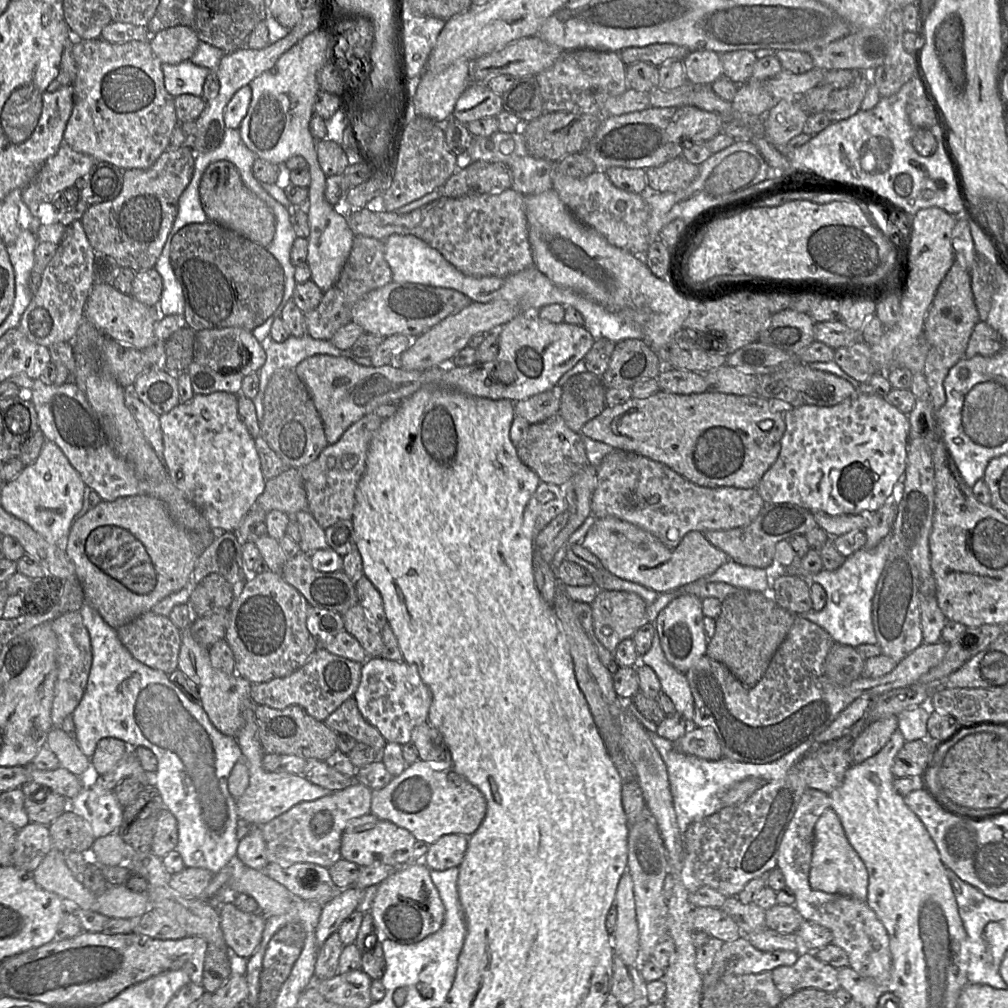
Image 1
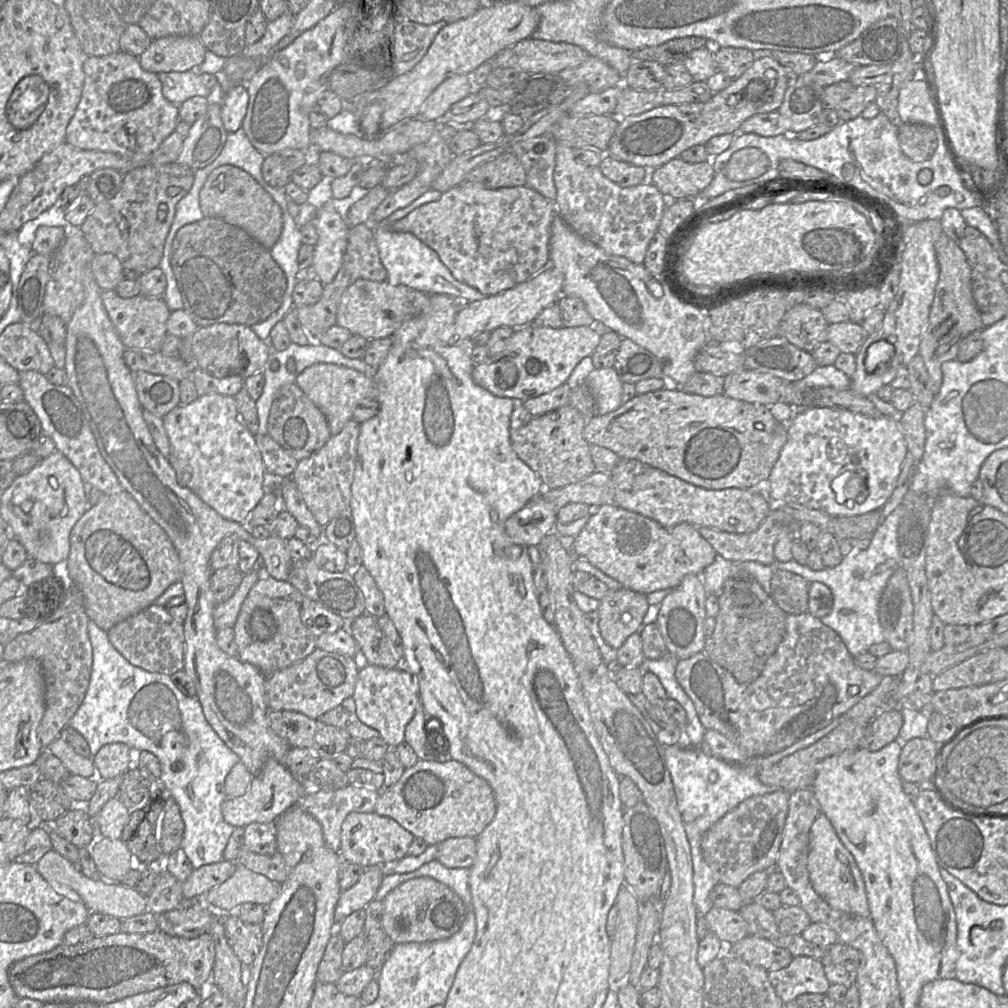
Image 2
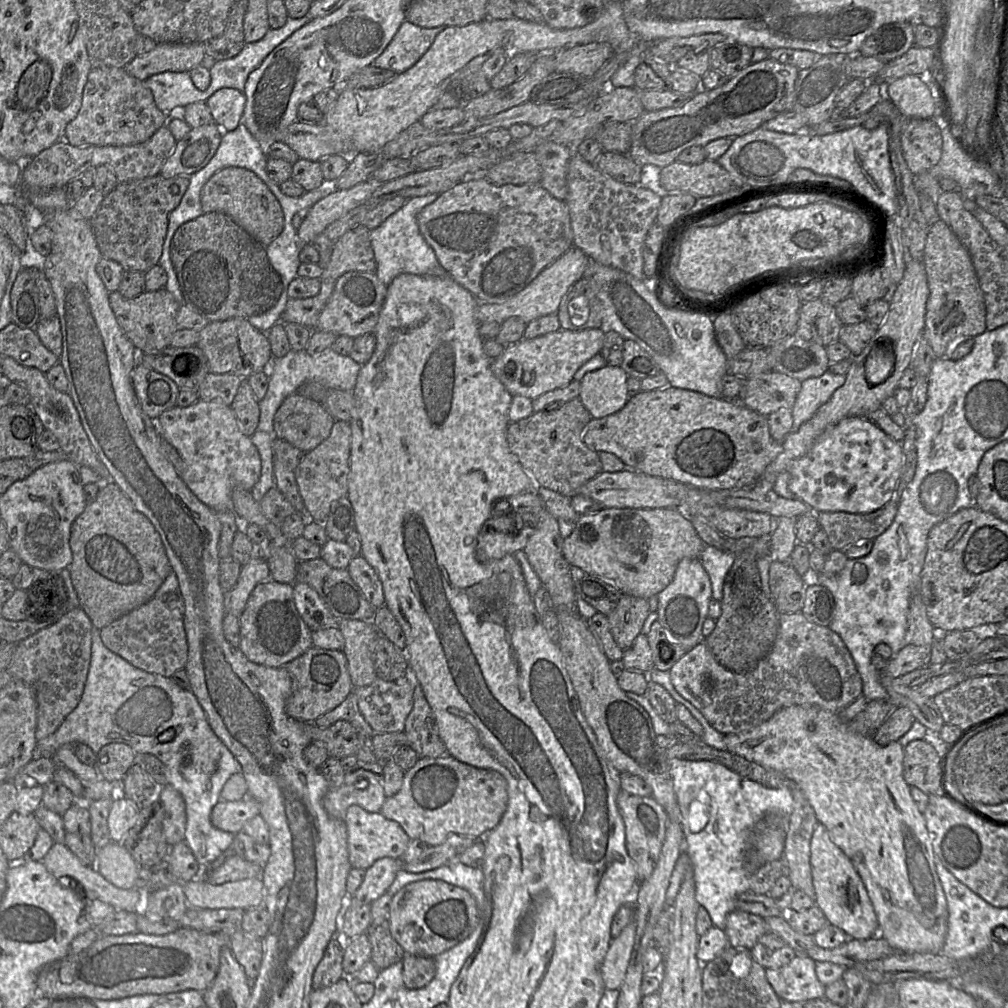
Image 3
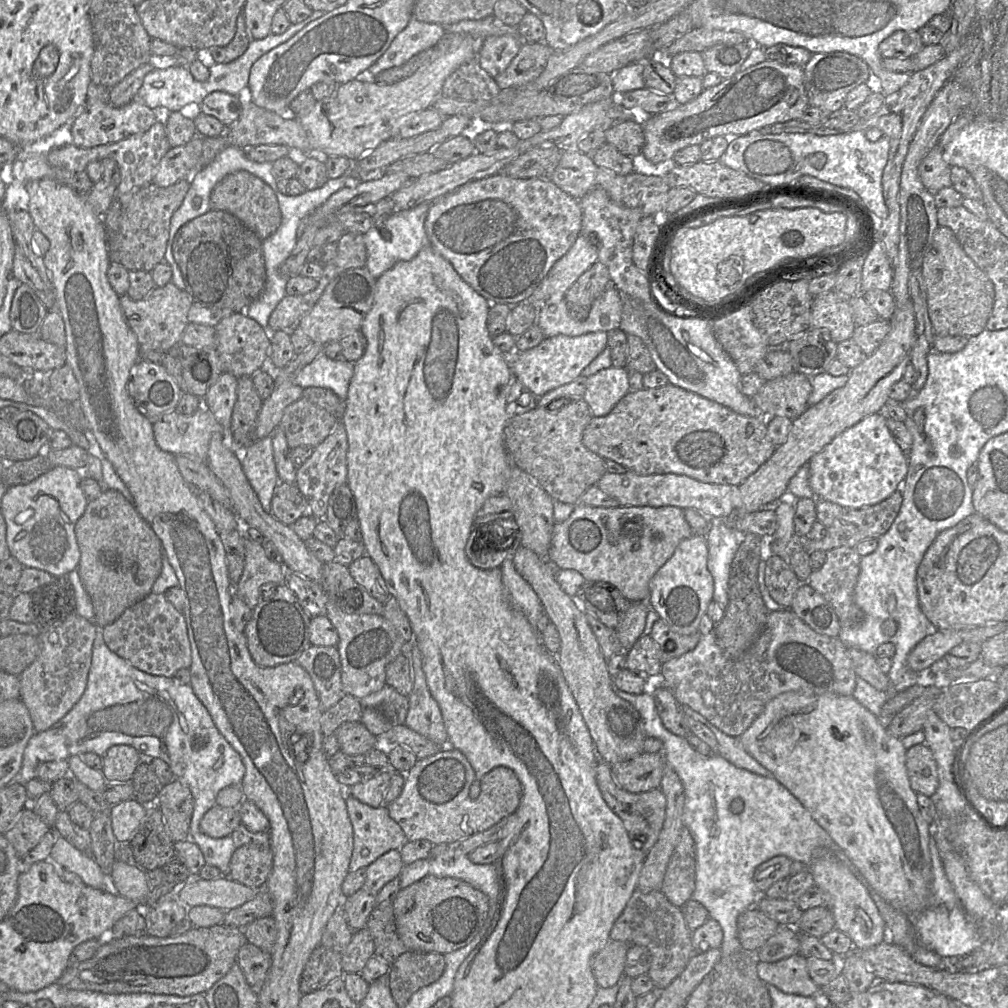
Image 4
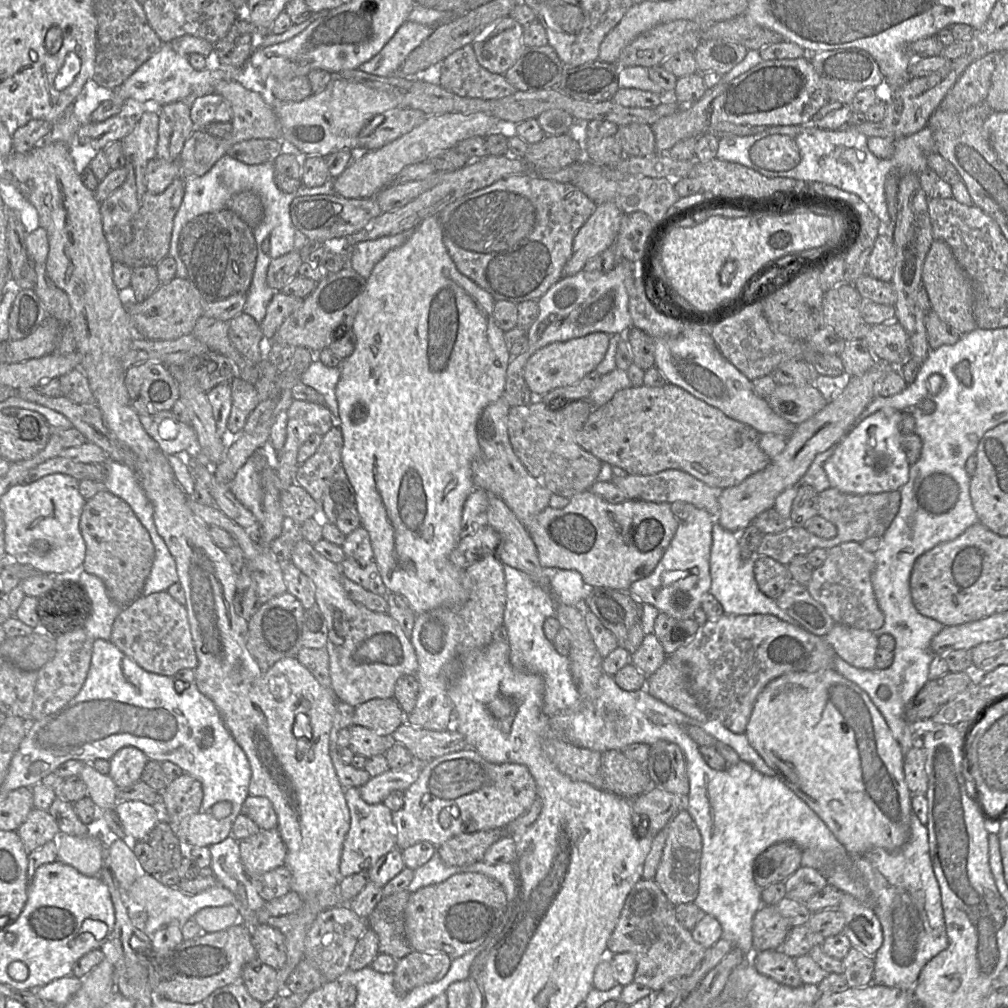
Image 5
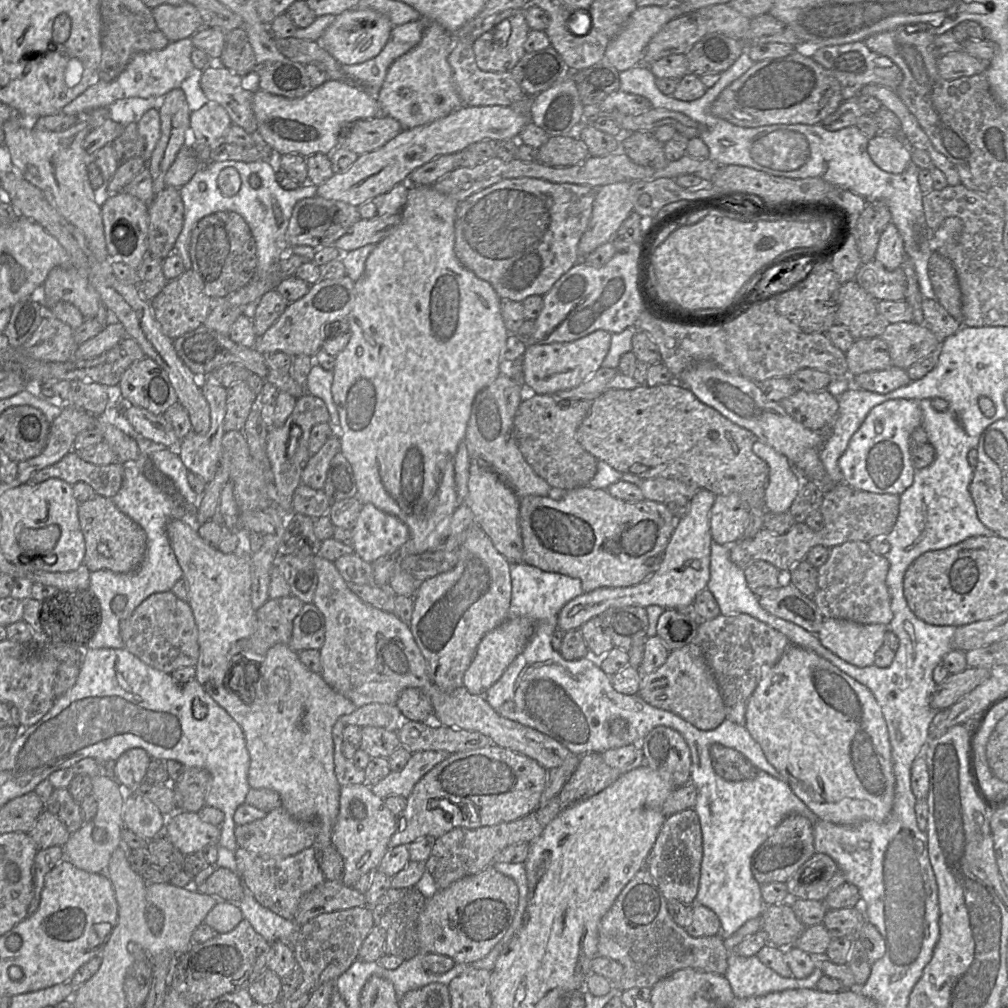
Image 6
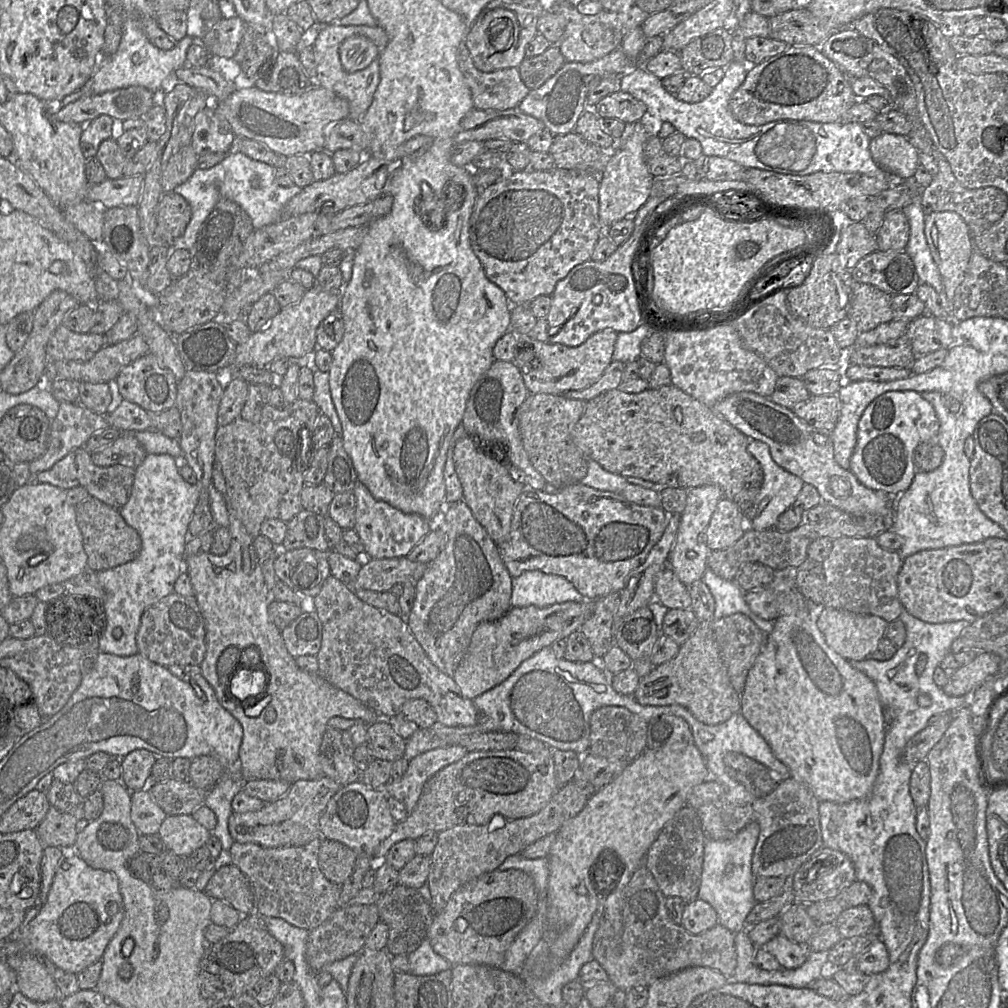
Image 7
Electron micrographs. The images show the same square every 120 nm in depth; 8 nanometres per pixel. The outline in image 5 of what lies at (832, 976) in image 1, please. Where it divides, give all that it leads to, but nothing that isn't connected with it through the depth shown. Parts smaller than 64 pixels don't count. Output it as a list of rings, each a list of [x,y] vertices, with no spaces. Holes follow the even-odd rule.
[[[777,949],[754,951],[752,957],[753,966],[760,974],[790,987],[803,984],[795,965],[795,958]]]

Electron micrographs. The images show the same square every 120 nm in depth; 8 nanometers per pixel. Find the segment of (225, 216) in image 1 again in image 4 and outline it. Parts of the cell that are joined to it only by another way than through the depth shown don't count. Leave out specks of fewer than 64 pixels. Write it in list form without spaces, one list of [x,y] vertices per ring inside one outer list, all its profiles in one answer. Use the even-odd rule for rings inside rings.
[[[244,170],[231,173],[217,183],[210,195],[210,206],[212,210],[231,213],[261,240],[272,236],[280,227],[282,220],[281,210],[271,187]]]

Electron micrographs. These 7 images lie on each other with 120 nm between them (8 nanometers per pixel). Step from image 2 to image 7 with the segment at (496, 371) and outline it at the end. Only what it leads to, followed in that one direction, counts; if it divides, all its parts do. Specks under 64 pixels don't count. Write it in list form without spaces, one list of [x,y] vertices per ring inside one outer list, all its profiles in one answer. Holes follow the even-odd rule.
[[[604,329],[592,334],[588,339],[579,346],[566,346],[559,343],[541,342],[530,338],[524,343],[524,347],[519,350],[518,344],[516,357],[512,361],[519,369],[526,388],[530,394],[553,394],[564,395],[573,390],[582,390],[596,383],[601,377],[604,370],[611,363],[614,346],[618,332],[612,329]]]

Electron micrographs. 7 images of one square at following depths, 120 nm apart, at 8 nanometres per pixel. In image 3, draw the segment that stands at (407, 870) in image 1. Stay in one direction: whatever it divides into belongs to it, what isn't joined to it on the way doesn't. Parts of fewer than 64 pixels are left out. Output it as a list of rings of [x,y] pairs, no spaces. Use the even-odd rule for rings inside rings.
[[[428,879],[409,883],[392,897],[387,922],[393,938],[407,955],[435,957],[469,937],[480,918],[476,899],[466,889],[443,880]]]

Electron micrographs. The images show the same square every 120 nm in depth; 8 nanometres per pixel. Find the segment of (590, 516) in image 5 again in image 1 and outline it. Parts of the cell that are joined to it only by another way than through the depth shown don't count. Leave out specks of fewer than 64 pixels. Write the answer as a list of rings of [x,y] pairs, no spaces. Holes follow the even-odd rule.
[[[611,516],[597,518],[586,533],[581,545],[595,555],[604,569],[614,576],[640,584],[657,593],[669,592],[682,585],[691,583],[700,578],[705,578],[715,572],[722,564],[730,560],[728,555],[713,546],[701,531],[695,530],[688,532],[675,548],[669,548],[648,531]]]

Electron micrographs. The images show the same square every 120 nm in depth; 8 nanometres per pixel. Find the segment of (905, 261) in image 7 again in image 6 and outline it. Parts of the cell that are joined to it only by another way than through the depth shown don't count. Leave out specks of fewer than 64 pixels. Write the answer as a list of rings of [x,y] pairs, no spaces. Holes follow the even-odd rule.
[[[871,259],[861,264],[854,281],[876,300],[904,300],[906,276],[901,267],[888,270],[880,262]]]

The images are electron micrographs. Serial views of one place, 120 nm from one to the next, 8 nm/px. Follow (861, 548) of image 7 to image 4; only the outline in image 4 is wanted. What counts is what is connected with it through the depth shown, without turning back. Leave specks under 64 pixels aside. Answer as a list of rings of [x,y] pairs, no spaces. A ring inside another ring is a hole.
[[[838,547],[831,549],[826,551],[824,564],[819,569],[812,569],[807,579],[807,583],[831,603],[841,626],[856,626],[863,620],[863,613],[854,600],[854,590],[860,573],[860,561],[861,556],[854,548]]]

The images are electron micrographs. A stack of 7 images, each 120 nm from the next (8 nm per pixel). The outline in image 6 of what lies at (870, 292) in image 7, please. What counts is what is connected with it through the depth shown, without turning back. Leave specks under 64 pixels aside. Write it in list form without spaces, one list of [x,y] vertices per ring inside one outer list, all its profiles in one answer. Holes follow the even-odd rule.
[[[856,281],[843,283],[835,324],[846,327],[854,340],[880,337],[890,323],[878,313],[877,301]]]

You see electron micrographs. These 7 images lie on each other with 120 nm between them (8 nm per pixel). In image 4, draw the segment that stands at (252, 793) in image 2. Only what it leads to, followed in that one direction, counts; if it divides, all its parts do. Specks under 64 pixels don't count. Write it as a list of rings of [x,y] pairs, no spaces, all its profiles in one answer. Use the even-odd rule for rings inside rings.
[[[215,805],[201,819],[200,830],[203,834],[217,839],[231,836],[240,824],[240,805],[232,808]]]

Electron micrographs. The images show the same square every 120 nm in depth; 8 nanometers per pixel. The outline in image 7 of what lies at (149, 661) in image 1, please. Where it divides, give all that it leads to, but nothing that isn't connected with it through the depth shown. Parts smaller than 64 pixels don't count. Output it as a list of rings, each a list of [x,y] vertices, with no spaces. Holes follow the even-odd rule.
[[[173,592],[149,606],[141,617],[136,640],[139,653],[156,664],[200,665],[206,653],[206,621],[196,598]]]

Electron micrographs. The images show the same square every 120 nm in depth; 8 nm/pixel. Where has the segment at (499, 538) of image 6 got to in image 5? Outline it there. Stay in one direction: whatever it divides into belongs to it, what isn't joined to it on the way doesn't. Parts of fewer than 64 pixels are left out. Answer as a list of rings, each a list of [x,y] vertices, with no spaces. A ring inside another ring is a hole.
[[[488,494],[487,519],[487,525],[491,526],[500,535],[500,542],[494,555],[503,565],[511,566],[526,573],[536,583],[548,589],[548,578],[545,577],[544,568],[540,565],[535,544],[527,529],[504,501],[492,494]]]

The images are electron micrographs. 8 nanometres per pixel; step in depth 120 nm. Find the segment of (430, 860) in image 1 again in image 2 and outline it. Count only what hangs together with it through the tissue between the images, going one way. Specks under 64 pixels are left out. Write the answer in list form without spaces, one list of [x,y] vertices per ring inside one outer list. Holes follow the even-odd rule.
[[[449,838],[438,844],[436,860],[448,868],[468,868],[476,858],[476,838]]]

